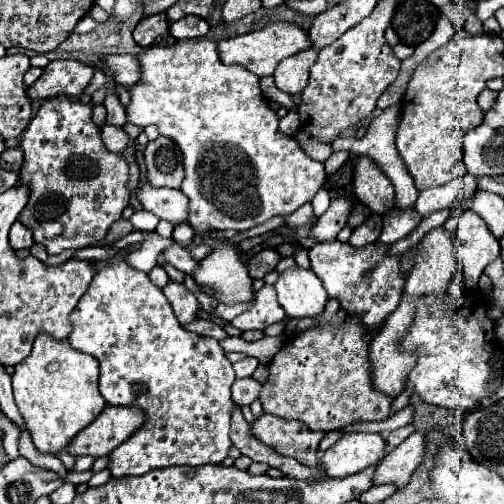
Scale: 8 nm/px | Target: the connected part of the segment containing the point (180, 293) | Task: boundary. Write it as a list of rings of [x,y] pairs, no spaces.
[[[170,282],[162,292],[168,298],[168,302],[172,304],[174,314],[176,314],[176,318],[178,318],[180,324],[186,326],[186,324],[198,320],[200,304],[198,304],[198,300],[194,298],[194,294],[184,284]]]

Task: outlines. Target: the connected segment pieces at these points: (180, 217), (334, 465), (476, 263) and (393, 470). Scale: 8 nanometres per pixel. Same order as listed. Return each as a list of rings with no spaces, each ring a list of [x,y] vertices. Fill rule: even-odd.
[[[140,180],[140,190],[138,190],[138,198],[142,202],[142,206],[156,214],[160,220],[166,220],[170,224],[182,224],[188,222],[186,220],[186,208],[188,208],[188,200],[180,190],[170,190],[170,188],[152,188],[148,182]]]
[[[352,432],[344,434],[332,448],[328,448],[320,462],[330,478],[346,478],[378,464],[386,454],[386,440],[382,434]]]
[[[470,210],[459,218],[454,237],[455,255],[462,265],[466,284],[470,290],[476,290],[472,286],[476,286],[484,268],[500,256],[500,244],[494,234],[488,232],[486,222]]]
[[[414,432],[398,448],[394,448],[386,456],[386,460],[382,460],[376,466],[376,472],[372,478],[374,486],[394,484],[398,490],[406,488],[412,472],[422,460],[422,454],[424,454],[424,434]]]

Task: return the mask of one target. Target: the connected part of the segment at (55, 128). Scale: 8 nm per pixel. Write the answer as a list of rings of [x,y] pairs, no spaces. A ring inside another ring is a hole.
[[[56,96],[56,98],[46,100],[46,102],[40,106],[38,114],[34,116],[34,120],[30,122],[28,130],[24,132],[24,138],[22,138],[22,144],[20,144],[20,146],[22,146],[22,150],[24,150],[24,166],[22,166],[22,172],[20,172],[20,182],[30,186],[30,200],[28,200],[26,208],[22,210],[22,214],[18,216],[18,220],[34,232],[34,240],[36,240],[38,244],[44,244],[50,254],[60,254],[60,252],[64,252],[64,250],[68,250],[68,248],[86,248],[86,246],[98,244],[98,242],[106,236],[110,224],[116,222],[116,220],[122,216],[122,210],[128,206],[130,194],[128,194],[128,188],[126,188],[128,164],[126,164],[118,154],[110,152],[110,150],[102,144],[100,128],[92,122],[92,108],[90,108],[90,106],[84,106],[84,104],[80,104],[80,102],[72,102],[68,96]]]

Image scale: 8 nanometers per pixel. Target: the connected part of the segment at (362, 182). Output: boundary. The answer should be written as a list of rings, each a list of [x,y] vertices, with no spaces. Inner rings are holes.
[[[368,156],[360,158],[362,160],[358,160],[354,174],[354,192],[360,198],[360,202],[368,204],[372,212],[384,214],[390,210],[390,206],[394,206],[394,186],[388,180],[388,176]]]

